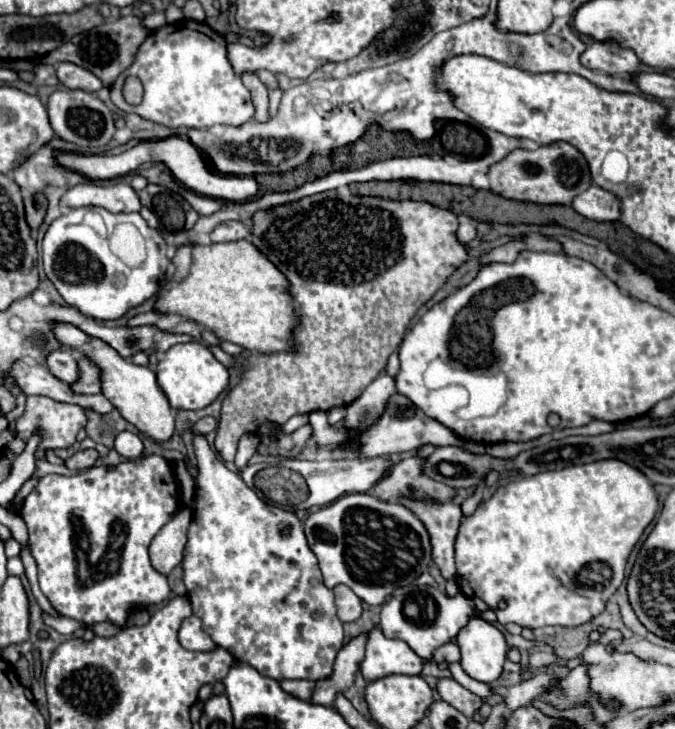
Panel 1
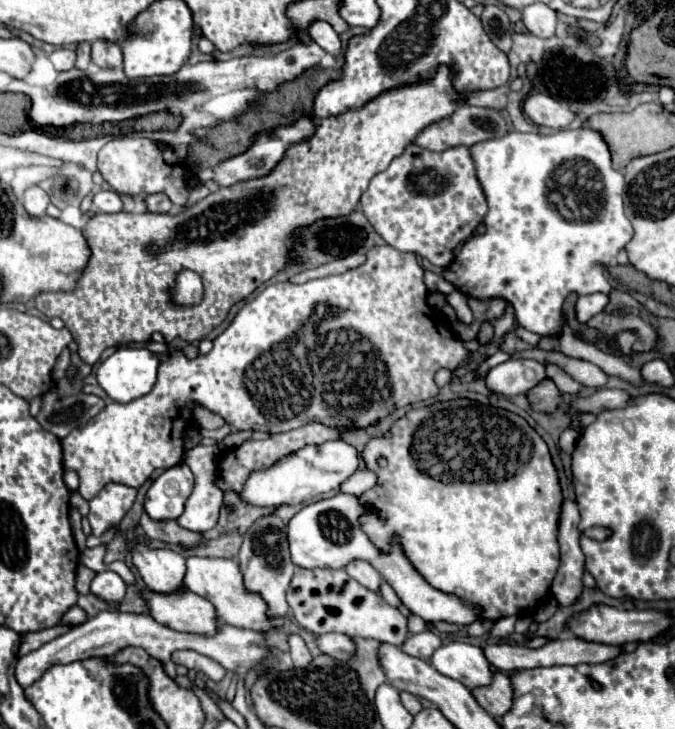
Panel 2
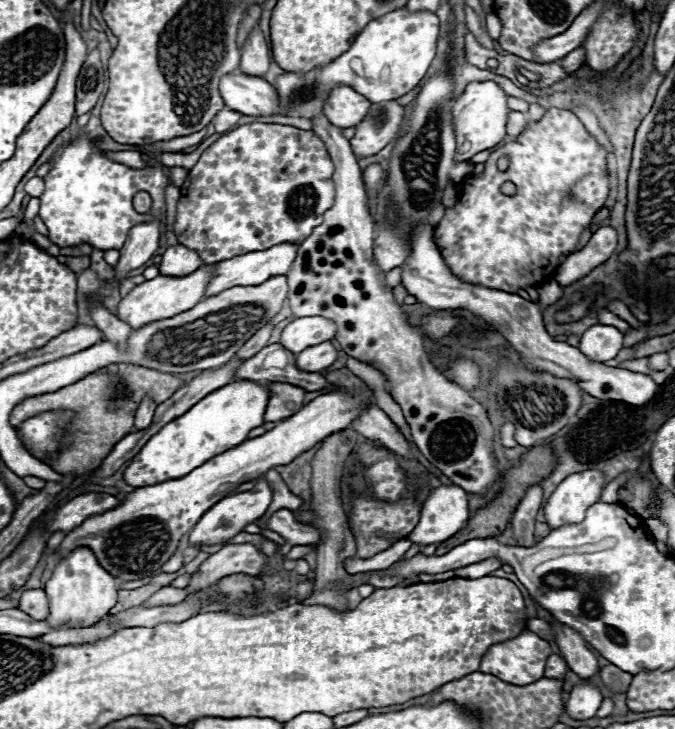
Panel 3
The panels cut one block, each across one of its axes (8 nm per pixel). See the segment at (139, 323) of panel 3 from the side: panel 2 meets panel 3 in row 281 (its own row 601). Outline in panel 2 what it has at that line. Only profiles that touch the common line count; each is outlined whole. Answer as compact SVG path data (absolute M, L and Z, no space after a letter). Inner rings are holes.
M144 588L142 598L152 618L172 630L188 634L216 634L220 628L220 620L212 602L188 590L176 594L156 594Z

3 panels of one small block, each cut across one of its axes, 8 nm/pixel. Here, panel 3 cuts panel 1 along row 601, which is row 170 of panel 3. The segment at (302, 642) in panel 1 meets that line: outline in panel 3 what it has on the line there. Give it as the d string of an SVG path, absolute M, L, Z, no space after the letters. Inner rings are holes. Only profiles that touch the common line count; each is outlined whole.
M252 122L238 126L210 144L188 172L180 188L174 234L182 246L196 250L204 264L228 260L228 256L240 256L240 252L272 248L276 244L300 244L320 226L320 216L334 202L332 174L332 160L316 134L284 124Z

